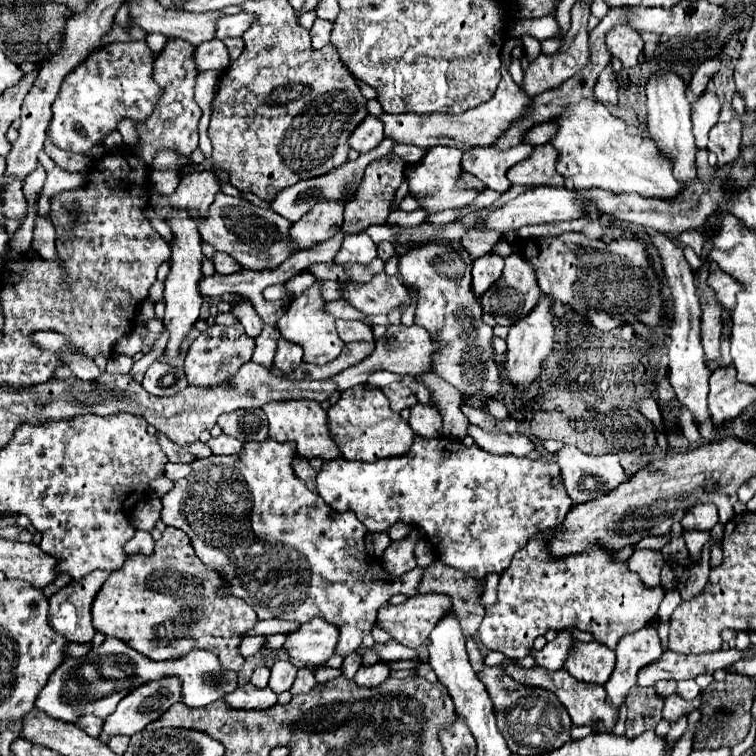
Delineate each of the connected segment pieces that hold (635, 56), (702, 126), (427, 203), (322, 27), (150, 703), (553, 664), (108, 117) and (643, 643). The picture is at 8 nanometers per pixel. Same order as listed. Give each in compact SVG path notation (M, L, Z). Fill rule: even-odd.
M616 25L606 33L608 51L622 61L624 67L634 67L644 51L642 37L626 25Z
M704 91L692 105L692 133L696 139L696 149L706 149L708 131L716 125L722 99L710 91Z
M434 147L426 153L426 157L420 161L420 165L410 168L405 176L409 182L409 189L418 195L424 197L422 201L422 209L430 211L430 213L438 213L442 209L456 209L456 207L464 207L468 205L478 193L476 191L462 191L456 187L456 179L462 171L460 167L462 161L462 151L454 149L454 147Z
M316 19L314 21L314 25L310 29L314 49L320 49L320 47L330 43L330 29L332 29L332 21L326 21L326 19Z
M166 677L166 681L152 681L152 683L146 683L146 685L140 685L136 687L134 691L130 691L116 707L116 711L104 719L104 731L102 731L102 741L106 743L110 737L114 735L134 735L138 731L142 731L148 723L156 721L158 717L162 717L162 713L166 713L166 709L174 703L178 703L182 699L180 695L180 683L178 677Z
M560 631L558 637L550 643L544 645L544 649L536 651L532 649L530 651L530 657L536 661L538 667L544 667L544 669L562 669L566 657L568 657L568 649L572 647L572 637L568 631Z
M144 41L110 43L94 51L62 81L60 95L52 105L52 121L48 127L50 141L64 151L86 153L114 131L120 119L148 119L162 95L158 85L152 81L152 63L154 53Z
M646 625L636 633L628 633L618 641L616 647L616 669L606 681L606 691L610 703L620 707L636 683L636 673L650 661L656 661L662 655L662 639L654 625Z

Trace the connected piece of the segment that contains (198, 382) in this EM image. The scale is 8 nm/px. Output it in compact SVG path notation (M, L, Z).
M236 321L230 327L214 323L206 331L202 331L188 349L186 365L184 365L188 383L192 387L202 387L202 389L218 387L224 381L228 381L246 361L250 361L252 353L254 353L254 339L246 335L240 321Z

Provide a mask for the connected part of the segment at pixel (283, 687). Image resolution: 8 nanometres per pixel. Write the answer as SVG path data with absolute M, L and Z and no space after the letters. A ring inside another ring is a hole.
M276 661L272 665L272 675L270 675L270 683L268 687L274 691L274 693L282 693L282 691L288 691L294 677L296 677L296 667L290 663L290 661Z

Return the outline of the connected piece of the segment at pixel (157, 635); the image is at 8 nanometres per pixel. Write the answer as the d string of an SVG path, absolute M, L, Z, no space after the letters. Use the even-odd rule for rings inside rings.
M166 527L162 539L156 541L152 555L130 555L124 567L106 579L92 605L92 625L96 631L126 641L132 649L154 661L168 661L174 657L184 657L194 649L204 649L218 655L224 669L234 673L238 673L244 665L244 657L238 647L258 621L260 619L254 609L234 597L226 589L226 581L222 581L222 577L218 577L212 569L206 569L206 565L196 557L186 533L172 527Z

